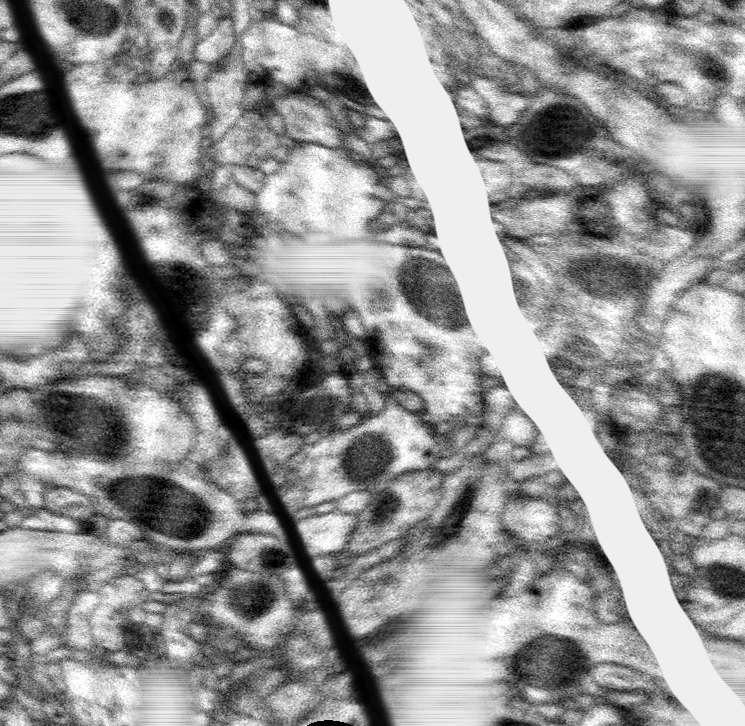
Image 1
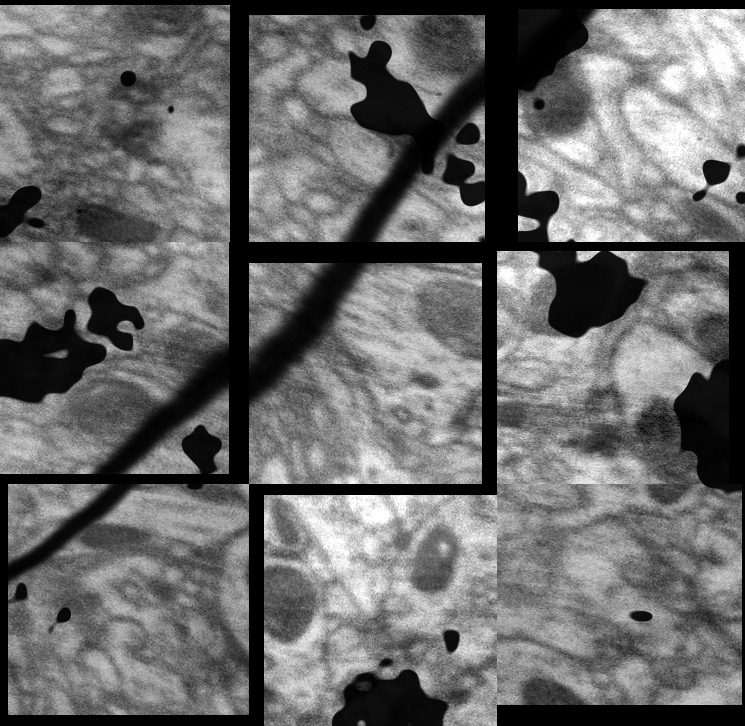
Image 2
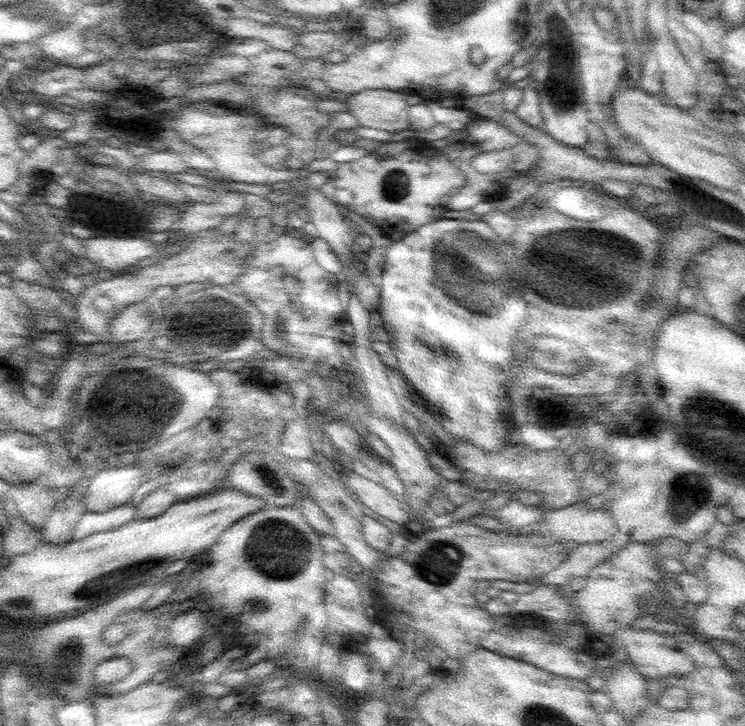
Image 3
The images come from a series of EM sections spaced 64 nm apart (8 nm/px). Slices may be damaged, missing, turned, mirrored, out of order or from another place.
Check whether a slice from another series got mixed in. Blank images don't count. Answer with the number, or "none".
none

